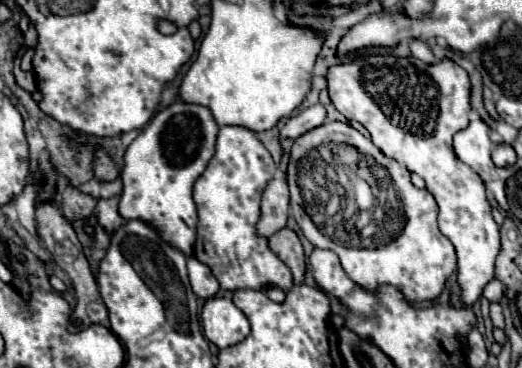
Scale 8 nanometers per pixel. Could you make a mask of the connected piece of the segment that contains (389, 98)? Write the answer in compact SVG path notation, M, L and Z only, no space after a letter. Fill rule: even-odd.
M359 55L349 63L339 63L329 67L327 89L335 109L347 117L347 121L359 121L369 133L371 141L391 159L403 163L411 173L417 173L427 183L427 191L435 197L439 205L439 229L451 239L457 251L457 279L461 287L461 297L465 305L473 305L483 287L495 277L495 259L501 251L499 225L493 221L491 205L485 195L485 183L467 165L457 159L453 151L453 135L469 125L471 113L471 77L453 59L443 57L433 65L423 63L415 57L395 57L395 55Z

